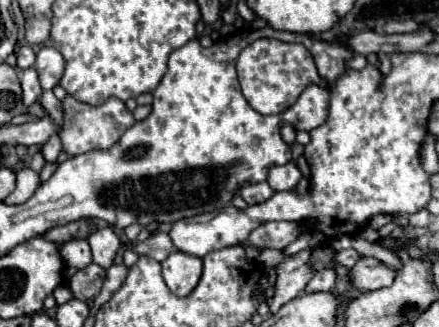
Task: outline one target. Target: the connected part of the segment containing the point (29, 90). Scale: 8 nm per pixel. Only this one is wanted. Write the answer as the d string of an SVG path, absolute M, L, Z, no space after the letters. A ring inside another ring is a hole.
M33 67L21 71L21 87L23 87L23 105L33 105L41 95L41 85L37 79L37 71Z

